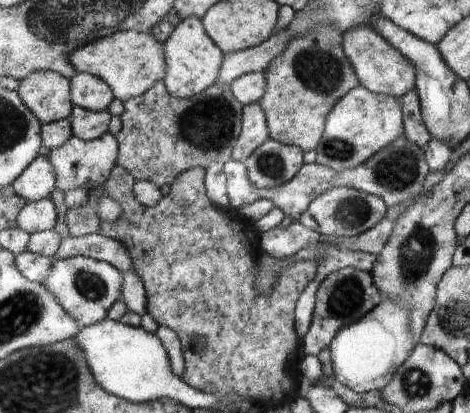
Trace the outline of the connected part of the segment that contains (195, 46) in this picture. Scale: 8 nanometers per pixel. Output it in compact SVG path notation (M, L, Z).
M192 16L180 21L163 44L167 58L167 73L163 82L172 97L188 99L203 93L217 83L226 55L212 41L207 30L204 29L201 18Z

